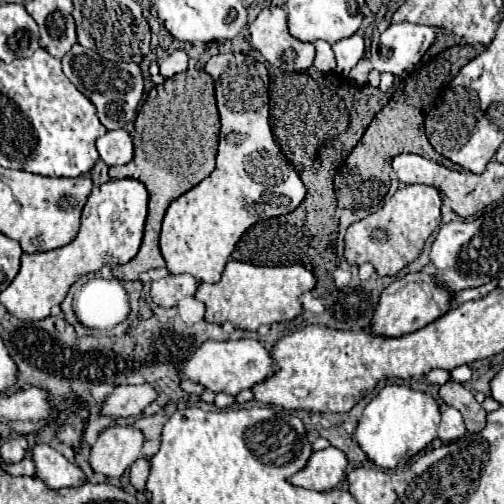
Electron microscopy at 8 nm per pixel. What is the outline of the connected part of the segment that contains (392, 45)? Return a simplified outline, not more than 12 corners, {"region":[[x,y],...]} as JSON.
{"region":[[391,24],[381,72],[399,76],[435,42],[433,26]]}

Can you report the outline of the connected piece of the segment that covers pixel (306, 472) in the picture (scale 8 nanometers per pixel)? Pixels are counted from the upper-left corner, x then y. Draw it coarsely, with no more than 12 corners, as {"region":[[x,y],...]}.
{"region":[[313,452],[291,484],[331,490],[345,478],[347,454]]}

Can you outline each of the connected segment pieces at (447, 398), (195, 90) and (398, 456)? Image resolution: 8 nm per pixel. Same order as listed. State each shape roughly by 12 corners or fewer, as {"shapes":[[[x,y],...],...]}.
{"shapes":[[[445,382],[439,396],[463,414],[463,394],[473,394],[463,384]],[[187,70],[149,92],[135,158],[109,168],[149,192],[143,244],[117,280],[165,266],[159,230],[175,198],[213,172],[213,80]],[[389,384],[355,440],[395,470],[437,438],[437,402]]]}

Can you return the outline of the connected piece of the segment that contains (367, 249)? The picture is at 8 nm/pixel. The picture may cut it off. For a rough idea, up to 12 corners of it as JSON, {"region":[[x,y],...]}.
{"region":[[401,186],[347,228],[345,260],[395,276],[441,224],[433,186]]}

